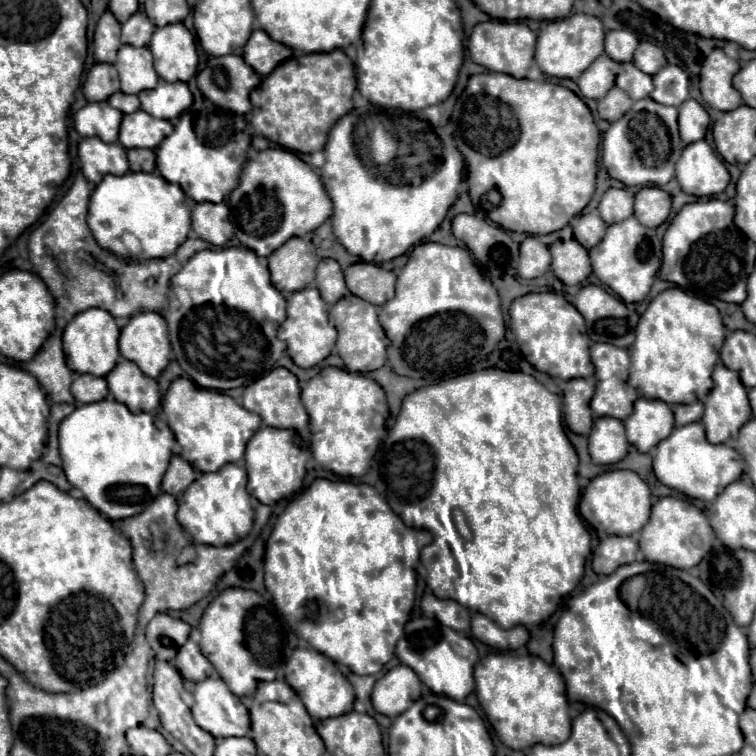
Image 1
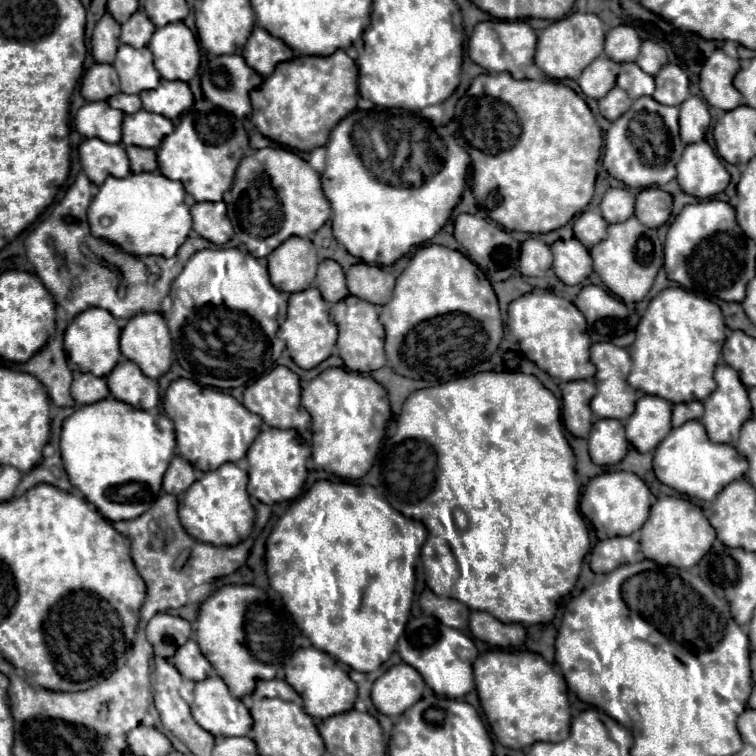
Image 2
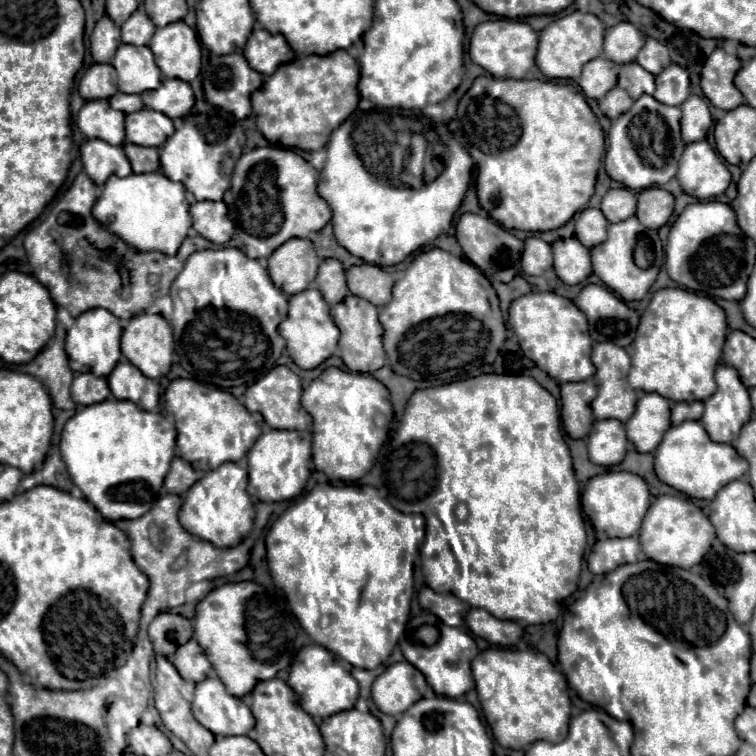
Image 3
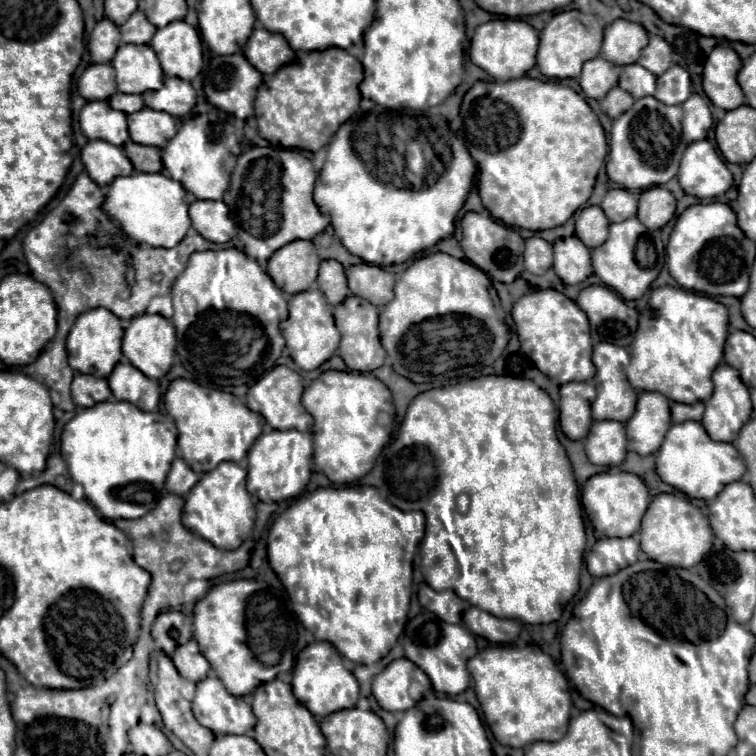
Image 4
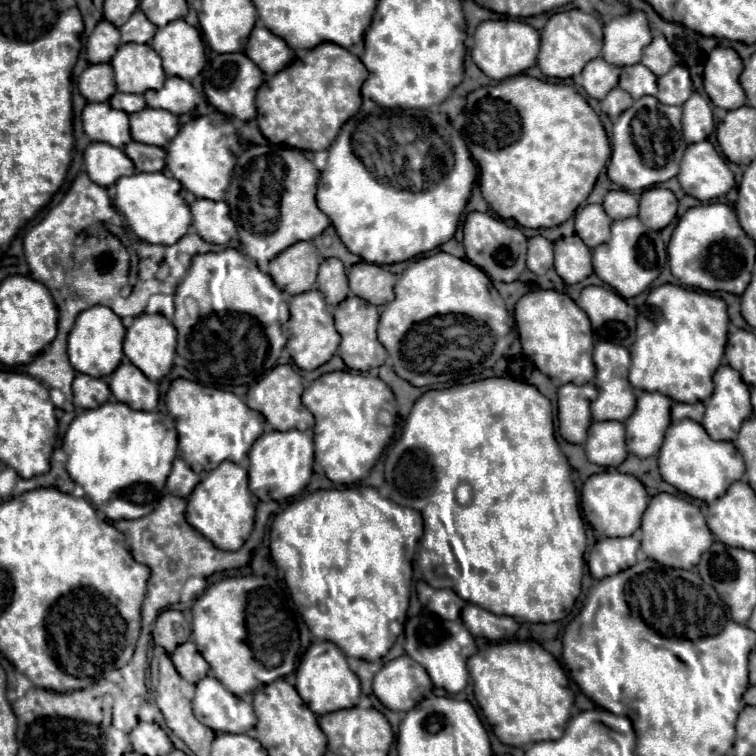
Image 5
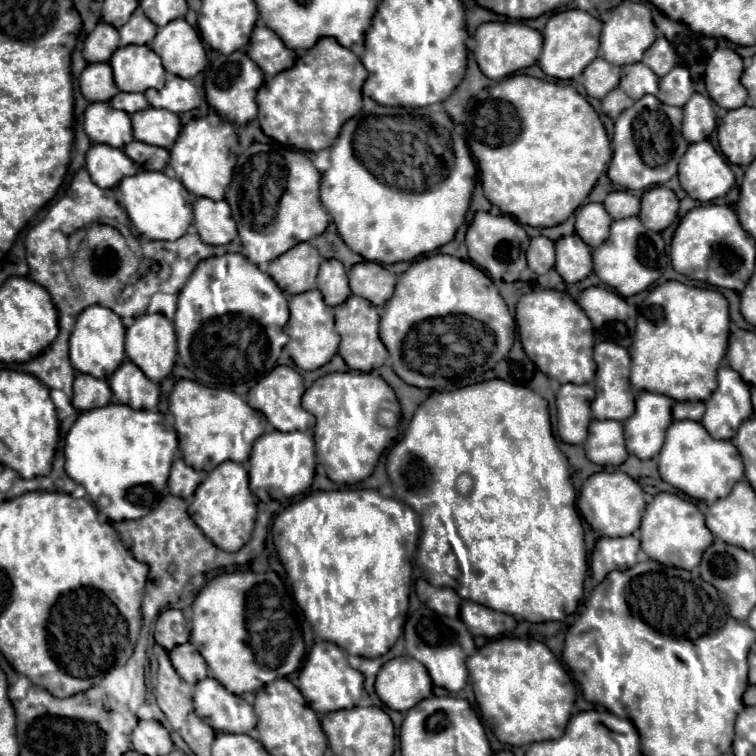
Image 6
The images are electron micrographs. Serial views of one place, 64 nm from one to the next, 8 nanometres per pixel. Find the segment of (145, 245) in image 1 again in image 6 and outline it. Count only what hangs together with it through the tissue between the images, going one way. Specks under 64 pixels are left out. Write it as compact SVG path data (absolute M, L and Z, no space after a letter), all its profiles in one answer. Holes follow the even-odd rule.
M138 172L118 184L122 206L138 230L138 234L150 240L178 240L186 234L192 222L192 208L188 206L188 190L176 178L168 178L164 172Z

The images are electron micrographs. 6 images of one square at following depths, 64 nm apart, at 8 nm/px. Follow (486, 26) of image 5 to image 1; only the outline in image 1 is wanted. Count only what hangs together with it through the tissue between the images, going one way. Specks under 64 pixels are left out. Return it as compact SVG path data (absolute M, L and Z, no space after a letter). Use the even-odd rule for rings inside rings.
M488 20L474 26L470 34L470 58L488 68L490 72L504 72L514 78L526 78L526 70L534 62L534 44L536 34L522 22L502 22L502 20Z

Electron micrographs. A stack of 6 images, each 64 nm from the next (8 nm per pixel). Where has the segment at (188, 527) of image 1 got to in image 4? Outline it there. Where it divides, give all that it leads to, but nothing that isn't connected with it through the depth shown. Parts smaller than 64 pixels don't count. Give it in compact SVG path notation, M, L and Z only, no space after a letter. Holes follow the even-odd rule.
M222 462L212 472L206 472L192 492L188 492L182 512L182 524L190 532L222 550L236 550L248 538L254 518L256 510L250 494L246 492L246 470L236 462Z

